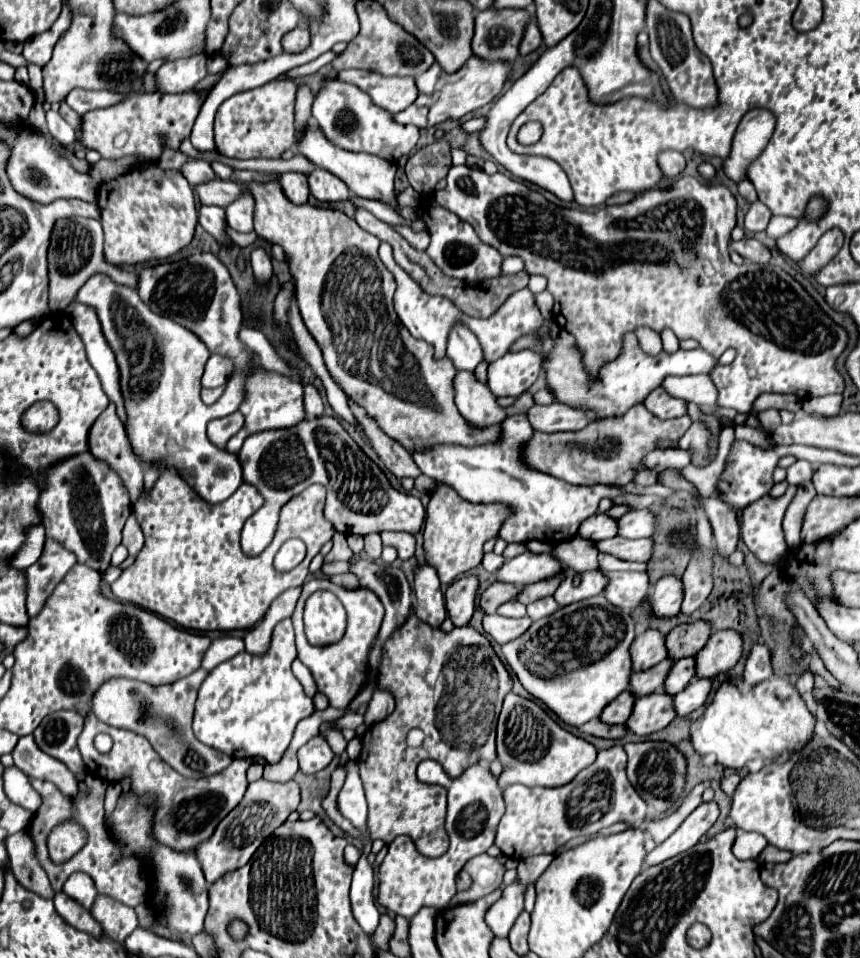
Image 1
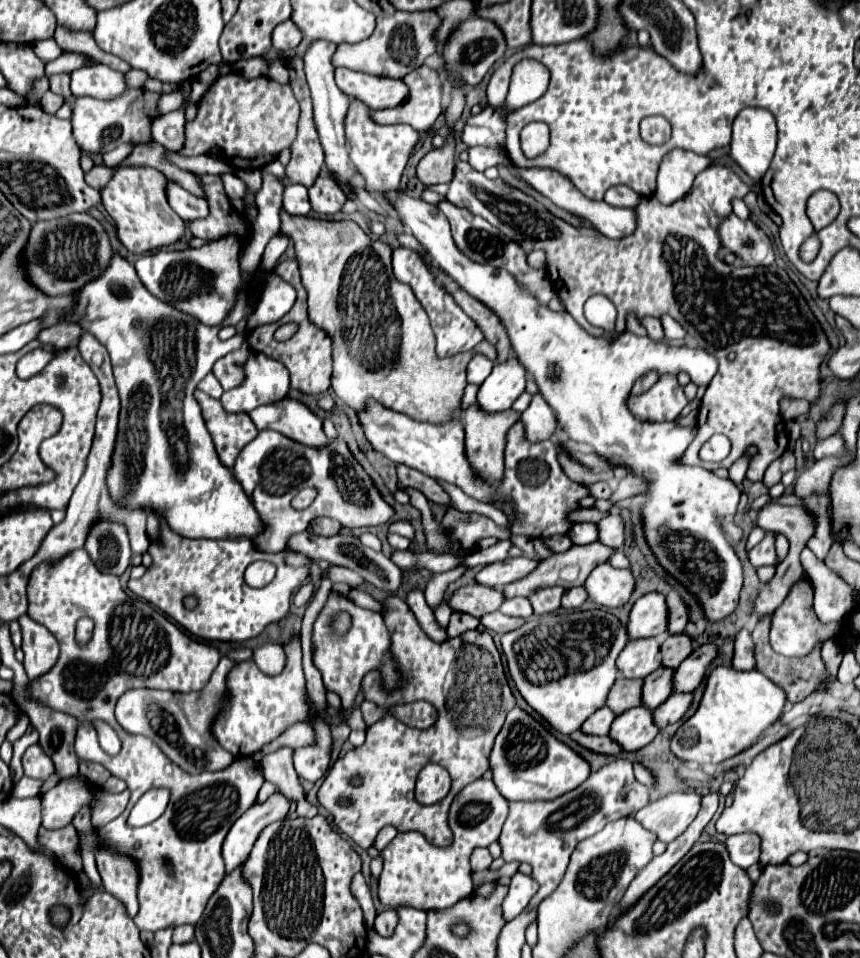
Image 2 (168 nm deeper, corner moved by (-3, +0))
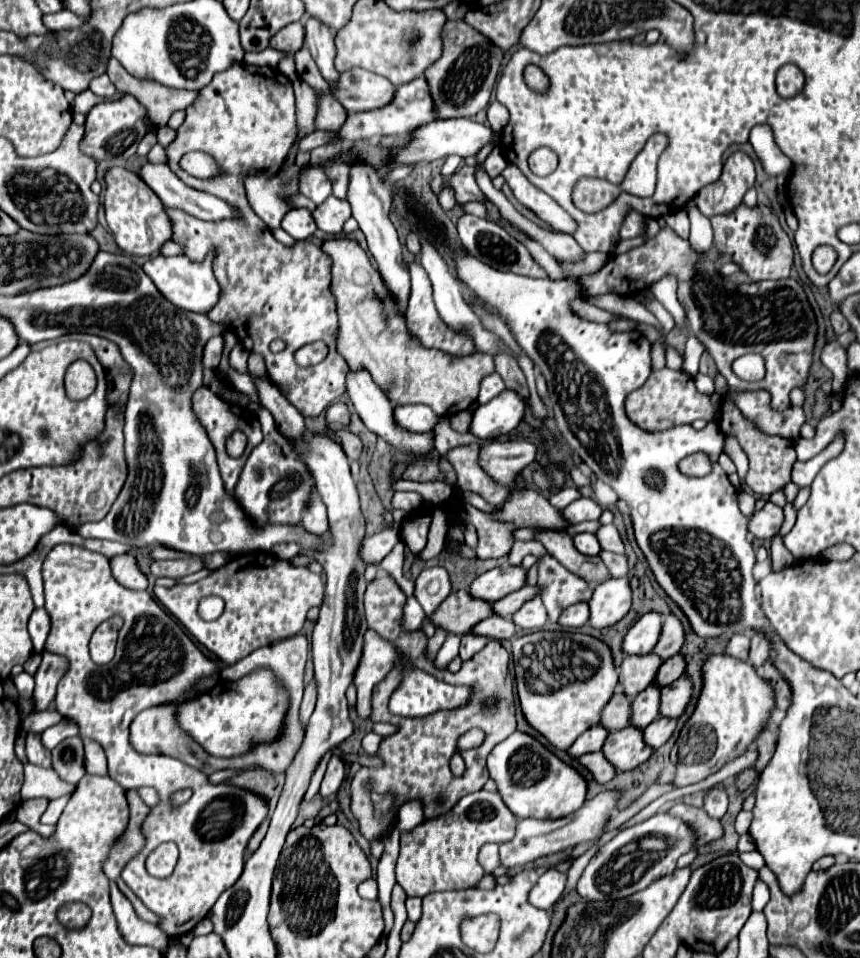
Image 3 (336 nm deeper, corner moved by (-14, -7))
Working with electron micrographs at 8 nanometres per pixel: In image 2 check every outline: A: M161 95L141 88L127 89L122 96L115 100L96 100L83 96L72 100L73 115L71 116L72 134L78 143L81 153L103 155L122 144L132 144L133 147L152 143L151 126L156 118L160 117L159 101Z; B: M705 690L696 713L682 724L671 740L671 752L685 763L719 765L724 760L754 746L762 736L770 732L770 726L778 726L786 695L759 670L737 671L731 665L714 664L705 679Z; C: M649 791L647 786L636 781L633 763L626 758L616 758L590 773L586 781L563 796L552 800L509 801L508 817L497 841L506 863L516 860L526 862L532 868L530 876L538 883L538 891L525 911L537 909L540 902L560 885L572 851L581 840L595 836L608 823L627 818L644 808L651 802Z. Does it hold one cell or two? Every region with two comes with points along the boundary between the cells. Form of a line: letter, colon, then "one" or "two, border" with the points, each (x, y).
A: one
B: one
C: one

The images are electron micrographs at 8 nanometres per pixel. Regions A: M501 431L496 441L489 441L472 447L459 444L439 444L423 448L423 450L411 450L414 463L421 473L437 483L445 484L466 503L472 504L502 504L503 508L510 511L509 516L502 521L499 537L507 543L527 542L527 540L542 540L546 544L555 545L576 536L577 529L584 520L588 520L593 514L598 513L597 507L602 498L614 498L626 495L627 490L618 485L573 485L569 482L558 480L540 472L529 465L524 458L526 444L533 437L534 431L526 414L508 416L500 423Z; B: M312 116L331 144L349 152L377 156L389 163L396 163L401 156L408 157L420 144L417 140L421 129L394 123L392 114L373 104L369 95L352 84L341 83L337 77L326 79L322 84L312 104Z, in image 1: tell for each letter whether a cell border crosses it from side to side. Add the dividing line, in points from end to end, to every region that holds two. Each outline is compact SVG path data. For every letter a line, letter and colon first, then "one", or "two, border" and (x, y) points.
A: one
B: one

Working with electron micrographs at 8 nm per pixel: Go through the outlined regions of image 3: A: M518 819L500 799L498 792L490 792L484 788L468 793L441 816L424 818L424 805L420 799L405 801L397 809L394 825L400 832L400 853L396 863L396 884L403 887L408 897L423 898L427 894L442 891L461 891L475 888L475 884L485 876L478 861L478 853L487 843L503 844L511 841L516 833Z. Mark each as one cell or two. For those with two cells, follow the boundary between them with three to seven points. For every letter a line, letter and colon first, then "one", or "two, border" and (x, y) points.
A: two, border (424, 819), (408, 830), (400, 832)

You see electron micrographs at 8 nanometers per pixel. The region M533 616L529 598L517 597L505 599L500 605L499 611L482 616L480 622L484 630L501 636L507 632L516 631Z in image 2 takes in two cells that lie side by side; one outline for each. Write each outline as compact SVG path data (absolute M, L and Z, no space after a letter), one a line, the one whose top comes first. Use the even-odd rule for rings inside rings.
M525 597L505 599L500 605L499 611L506 616L513 616L521 619L529 619L534 616L531 602L529 598Z
M500 611L491 612L486 614L480 619L481 626L484 630L496 635L504 635L507 632L516 631L517 628L523 626L527 622L527 619L521 619L513 616L506 616Z

